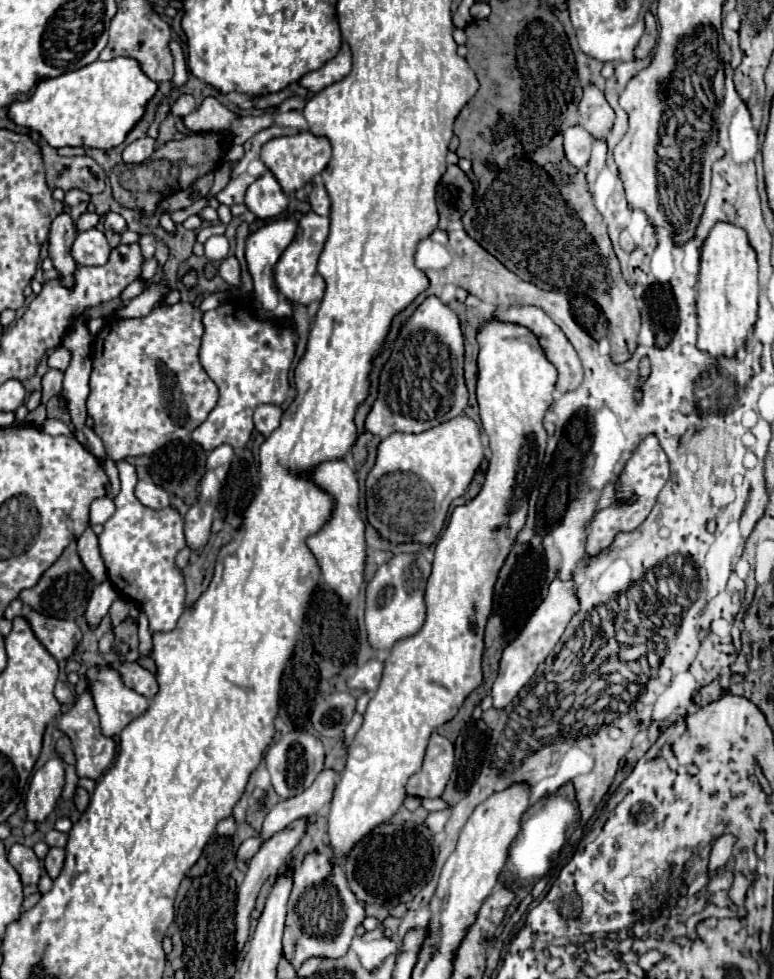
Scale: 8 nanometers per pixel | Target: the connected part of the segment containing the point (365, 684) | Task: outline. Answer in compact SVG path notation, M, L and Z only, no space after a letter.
M372 658L368 660L354 676L350 676L346 682L350 688L358 688L358 690L366 690L366 692L374 692L378 688L378 682L382 678L382 662Z

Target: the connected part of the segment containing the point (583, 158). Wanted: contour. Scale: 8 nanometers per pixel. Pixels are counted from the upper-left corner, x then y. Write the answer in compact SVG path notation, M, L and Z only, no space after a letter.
M572 126L572 128L564 130L564 156L566 156L566 160L576 168L584 168L590 158L592 142L594 140L590 138L590 134L586 134L586 130L582 126Z

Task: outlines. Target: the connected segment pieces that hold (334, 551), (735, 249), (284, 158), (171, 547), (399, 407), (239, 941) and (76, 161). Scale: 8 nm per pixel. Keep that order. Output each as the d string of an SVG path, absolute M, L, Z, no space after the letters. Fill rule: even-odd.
M324 462L322 466L316 466L312 472L312 480L318 482L322 490L332 494L334 498L334 514L326 522L326 526L308 538L308 548L316 556L320 564L321 575L324 584L328 584L334 594L342 600L342 604L350 604L364 584L364 564L366 564L366 540L364 540L364 522L360 516L360 494L358 494L358 482L352 472L352 468L344 462Z
M720 222L708 234L708 240L702 246L700 256L700 274L698 274L698 350L708 352L712 358L732 358L744 344L748 334L754 330L758 322L758 264L756 254L746 238L746 232L738 226L730 226L728 222Z
M298 132L294 136L282 136L282 138L268 140L262 146L260 158L270 168L270 172L276 176L282 190L286 194L292 194L326 168L330 160L330 142L324 136L314 136L312 132Z
M126 460L118 462L116 466L120 474L120 494L114 498L114 516L106 520L104 532L98 536L100 556L106 564L108 580L116 588L118 596L134 602L146 614L150 634L170 632L184 610L186 598L184 576L176 566L176 554L186 546L182 516L172 506L164 510L144 506L134 494L134 486L138 482L134 466L130 466Z
M428 296L416 308L394 342L390 360L380 376L380 394L366 418L366 430L380 438L386 438L394 432L420 434L460 416L468 404L462 364L464 341L458 316L436 296ZM434 376L442 376L442 380ZM422 382L430 382L430 386L422 386Z
M298 820L298 822L292 822L290 826L286 826L286 830L274 834L274 838L270 838L268 842L262 844L262 850L250 860L250 866L248 866L248 874L238 890L238 898L236 898L236 932L234 932L234 942L236 942L236 950L242 950L246 938L248 938L248 930L250 930L250 912L254 910L254 904L256 904L256 896L262 888L262 884L274 876L286 862L288 854L296 848L298 840L304 836L306 832L306 822L304 820Z
M40 142L44 166L46 166L46 184L50 190L62 188L64 192L80 188L88 194L100 194L104 190L104 170L90 156L64 158L46 142Z

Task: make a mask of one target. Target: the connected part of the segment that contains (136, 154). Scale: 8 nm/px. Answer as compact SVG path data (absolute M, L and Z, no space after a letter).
M146 136L146 138L134 140L130 146L126 146L126 150L122 152L122 158L126 164L142 164L144 160L150 158L154 148L156 148L156 140Z

